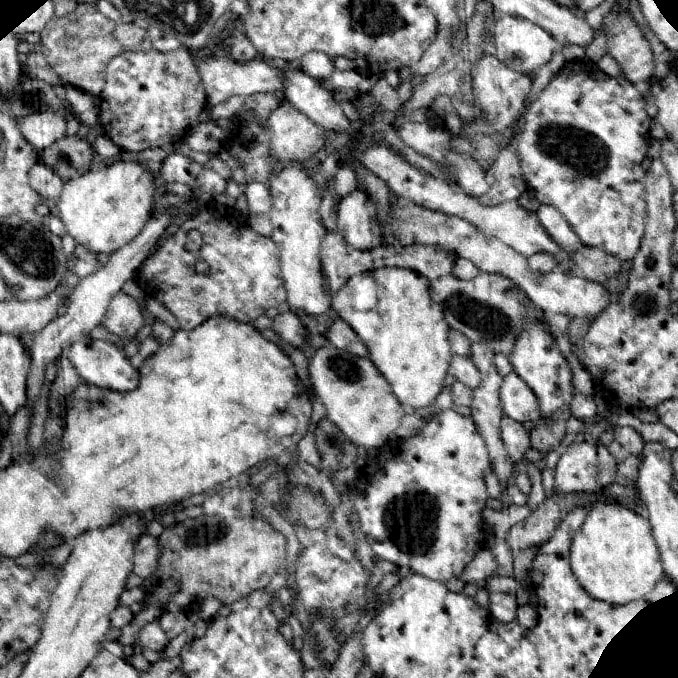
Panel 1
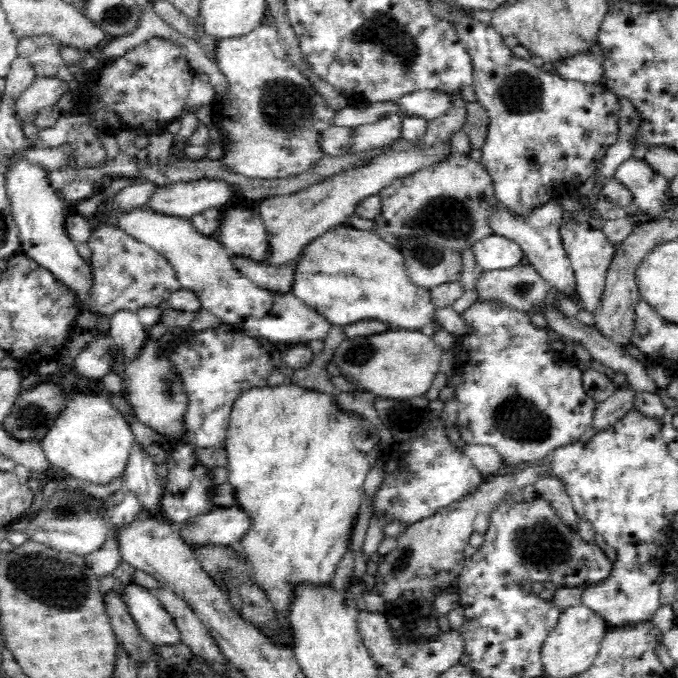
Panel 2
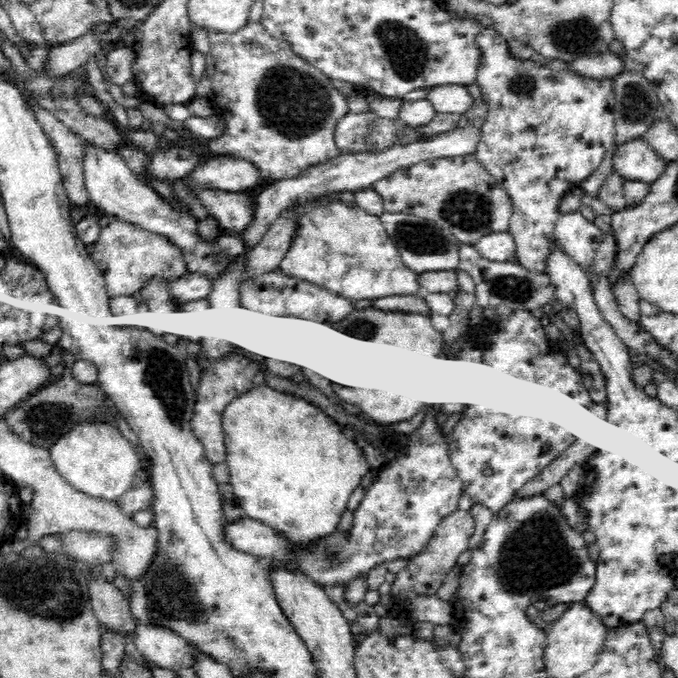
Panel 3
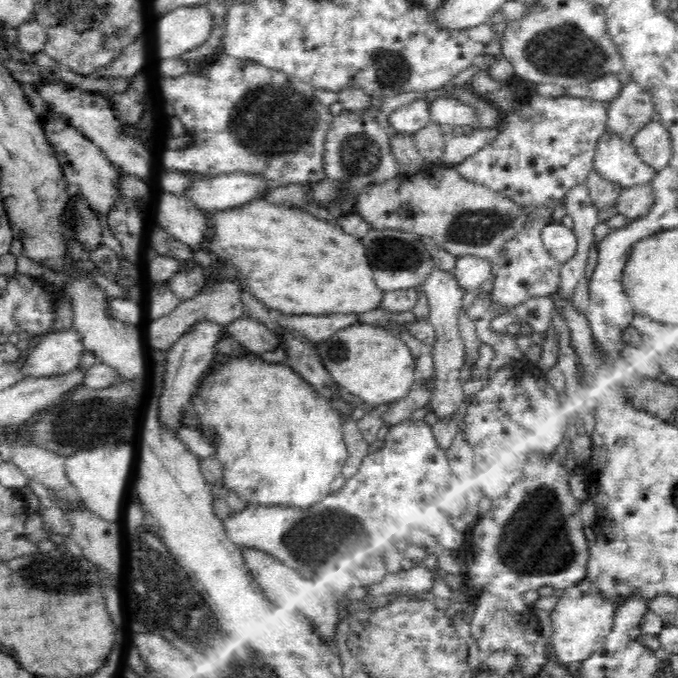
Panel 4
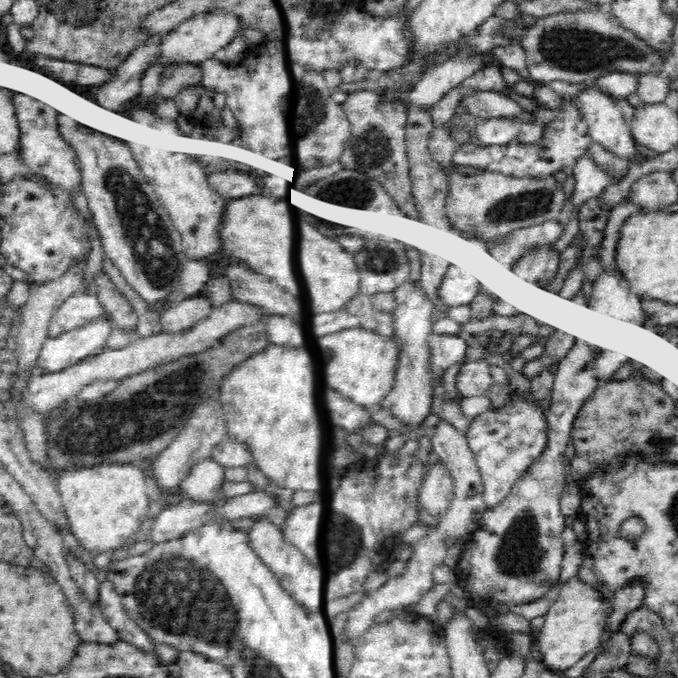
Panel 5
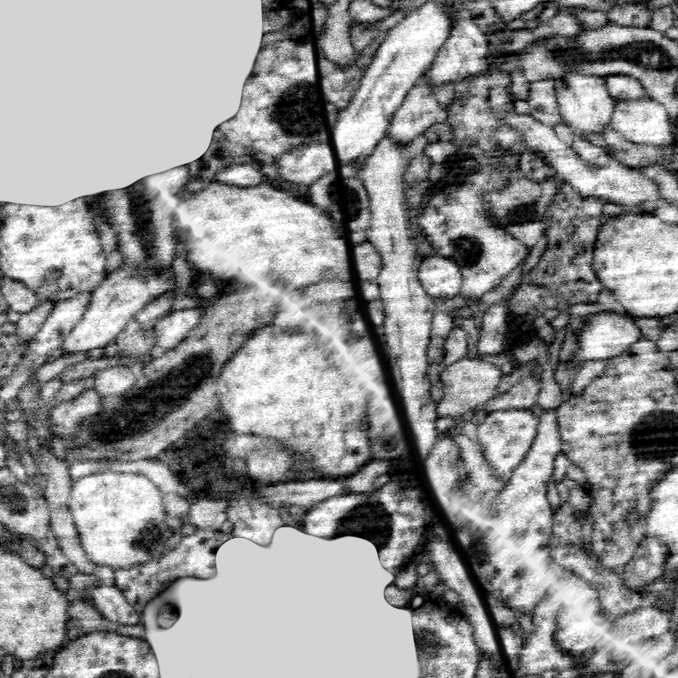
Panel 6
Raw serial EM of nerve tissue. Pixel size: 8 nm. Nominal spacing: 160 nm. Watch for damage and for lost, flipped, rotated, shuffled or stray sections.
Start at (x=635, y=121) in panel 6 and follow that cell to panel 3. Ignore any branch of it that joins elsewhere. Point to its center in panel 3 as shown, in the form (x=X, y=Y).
(x=665, y=139)

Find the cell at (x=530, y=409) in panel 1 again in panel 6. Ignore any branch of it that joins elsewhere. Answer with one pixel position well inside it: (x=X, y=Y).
(x=441, y=277)

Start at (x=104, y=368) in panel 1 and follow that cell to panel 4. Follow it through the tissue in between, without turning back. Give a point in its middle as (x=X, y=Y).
(x=390, y=499)

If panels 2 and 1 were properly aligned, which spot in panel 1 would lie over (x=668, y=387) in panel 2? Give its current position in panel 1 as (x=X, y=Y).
(x=527, y=613)

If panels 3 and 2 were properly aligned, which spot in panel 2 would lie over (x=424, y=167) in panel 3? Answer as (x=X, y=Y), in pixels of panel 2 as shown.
(x=421, y=177)

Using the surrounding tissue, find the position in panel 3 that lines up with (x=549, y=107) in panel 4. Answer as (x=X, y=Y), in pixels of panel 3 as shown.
(x=560, y=92)

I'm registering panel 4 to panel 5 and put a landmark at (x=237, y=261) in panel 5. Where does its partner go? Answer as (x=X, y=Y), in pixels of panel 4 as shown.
(x=198, y=262)

